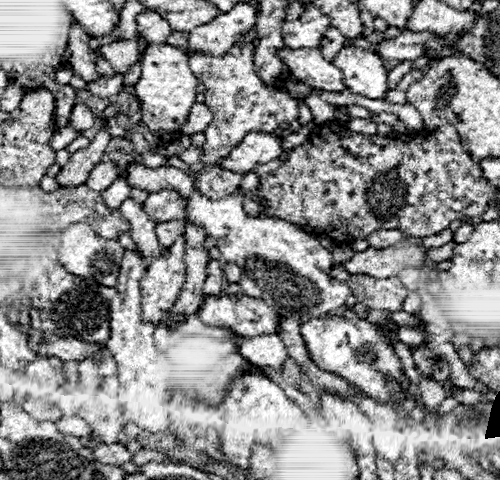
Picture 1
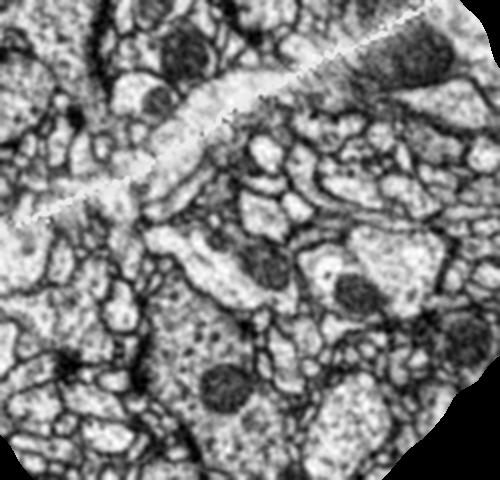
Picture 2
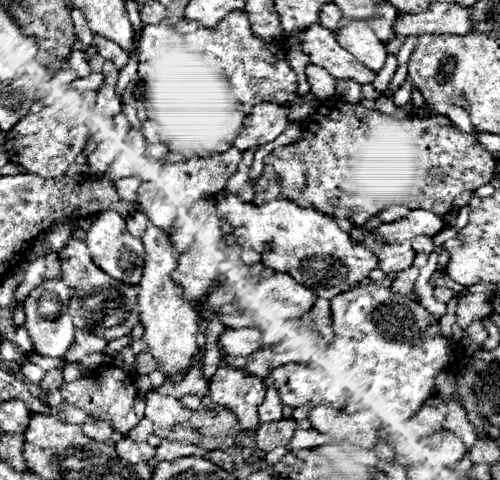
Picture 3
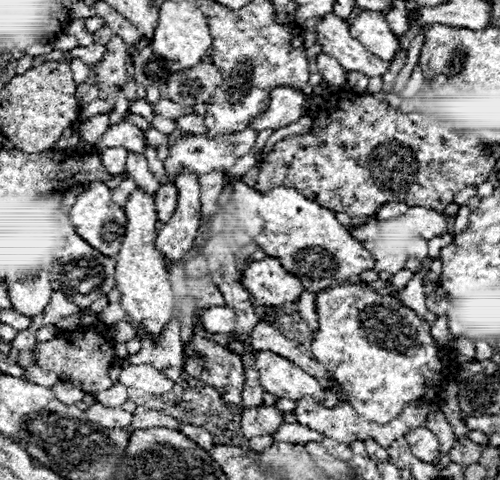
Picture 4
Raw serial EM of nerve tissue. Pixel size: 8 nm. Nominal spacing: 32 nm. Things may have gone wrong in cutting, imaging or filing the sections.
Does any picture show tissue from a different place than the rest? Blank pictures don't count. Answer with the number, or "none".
none

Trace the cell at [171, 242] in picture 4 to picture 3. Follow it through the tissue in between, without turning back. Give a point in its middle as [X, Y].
[196, 273]

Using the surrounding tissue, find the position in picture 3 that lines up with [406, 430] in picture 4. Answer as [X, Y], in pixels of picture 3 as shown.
[422, 431]

